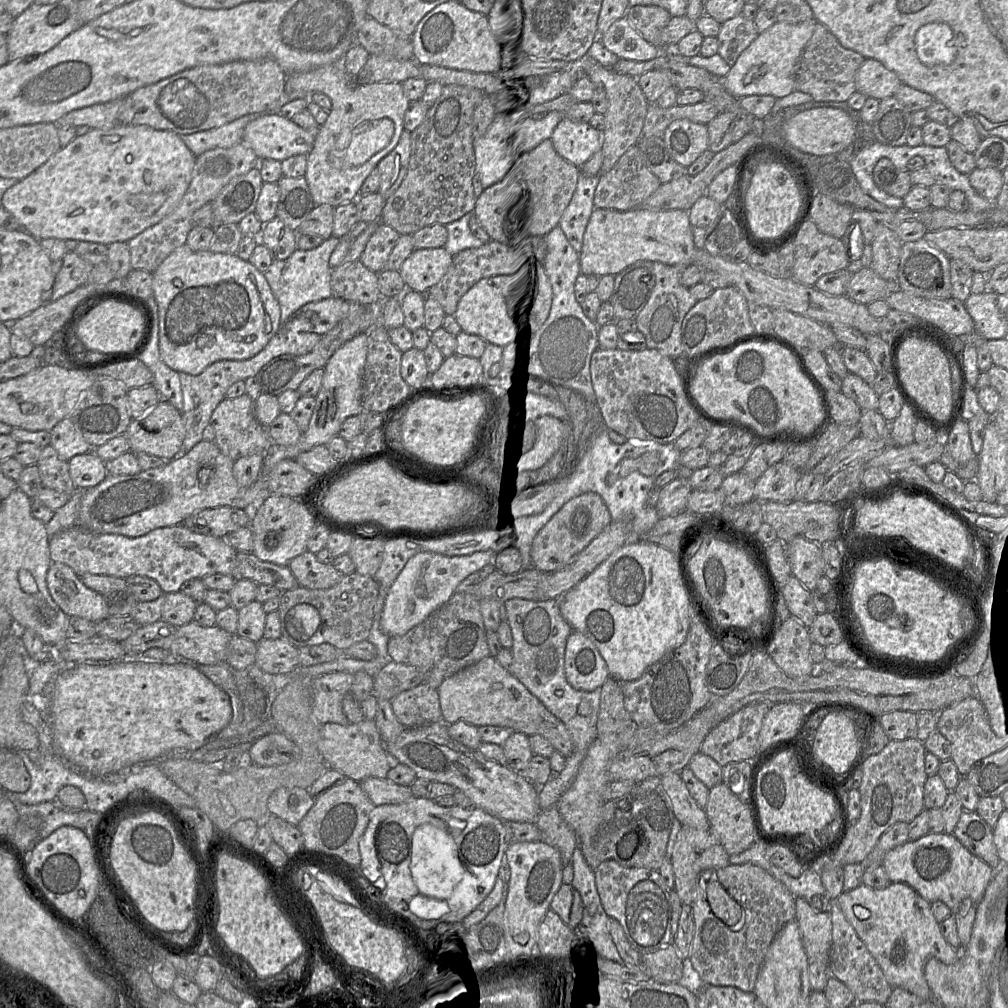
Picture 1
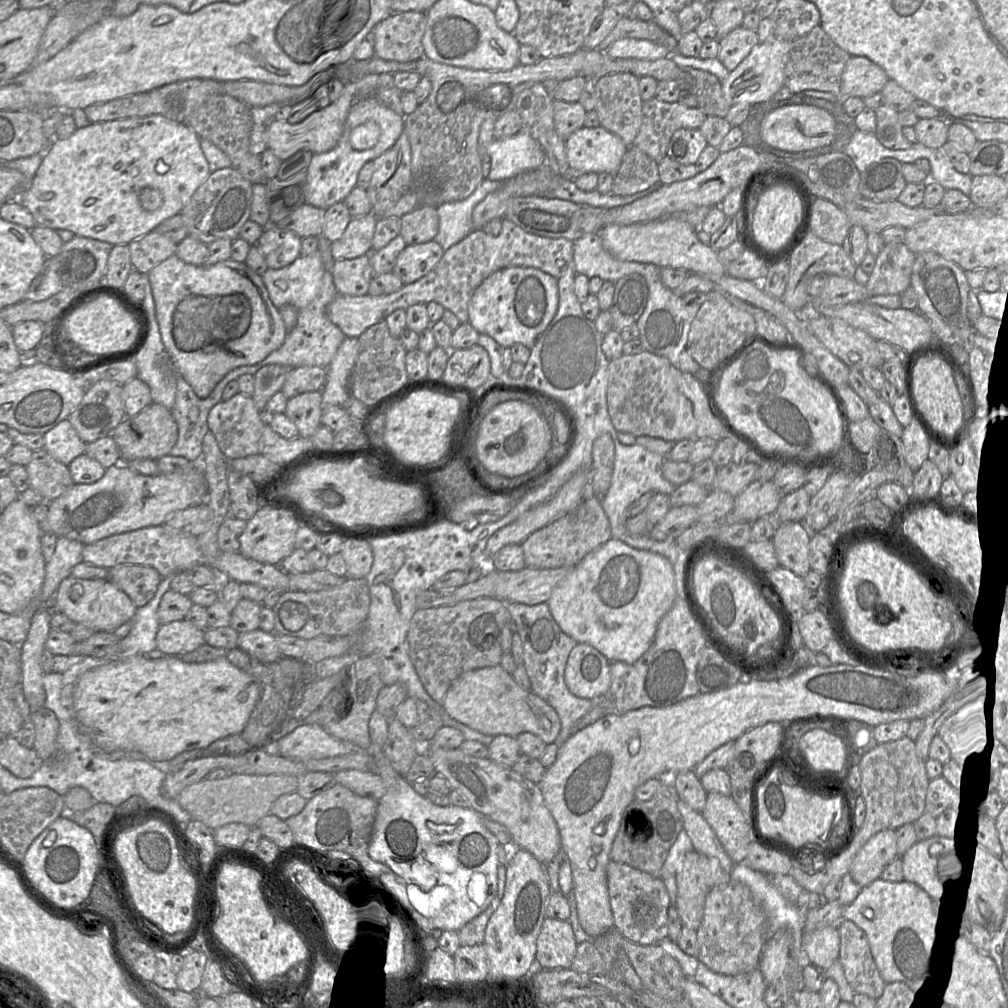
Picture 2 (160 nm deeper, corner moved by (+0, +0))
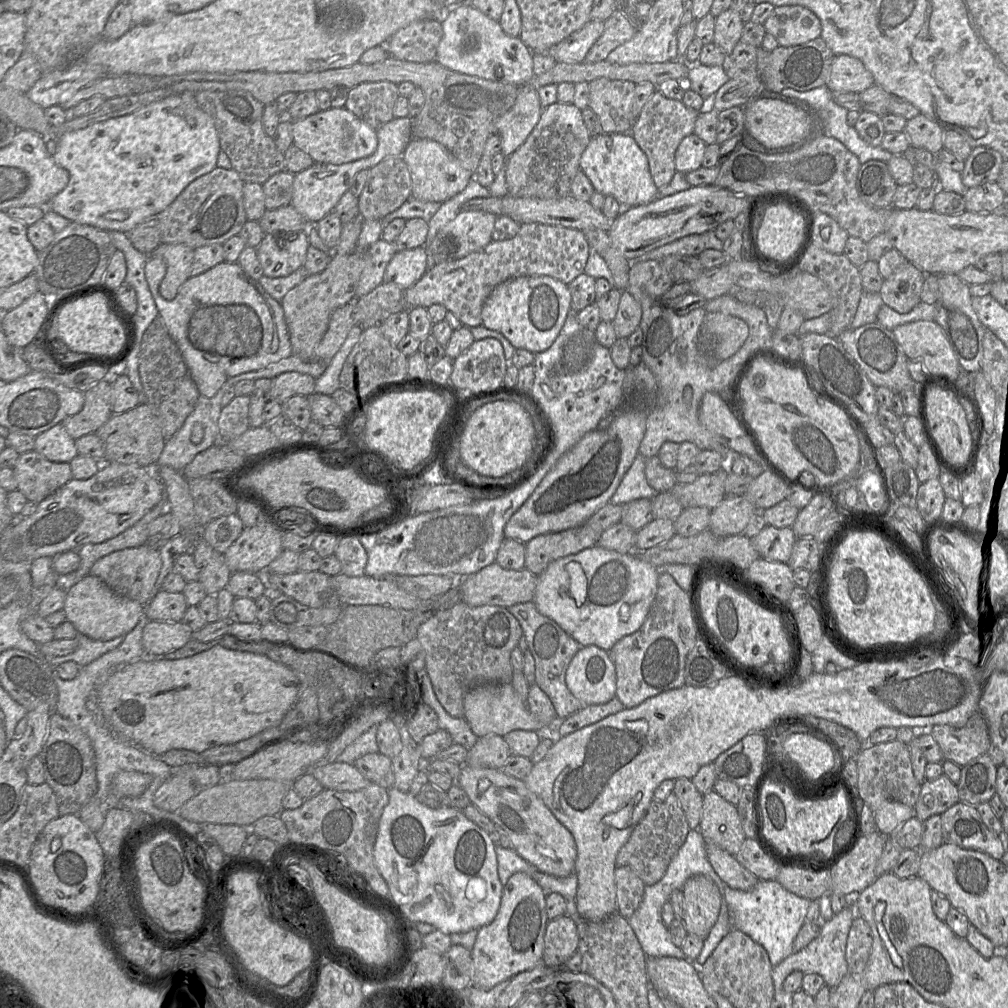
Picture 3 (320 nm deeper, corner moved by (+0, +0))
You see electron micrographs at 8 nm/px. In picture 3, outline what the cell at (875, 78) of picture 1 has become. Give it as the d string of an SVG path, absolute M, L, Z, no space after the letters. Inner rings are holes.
M835 55L827 88L832 92L860 93L874 85L874 77L865 65L850 55Z

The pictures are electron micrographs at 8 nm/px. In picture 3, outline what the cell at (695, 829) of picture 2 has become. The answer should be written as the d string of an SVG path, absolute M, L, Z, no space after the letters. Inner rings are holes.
M713 843L706 844L707 858L721 880L733 889L752 890L759 879L741 865L735 855Z

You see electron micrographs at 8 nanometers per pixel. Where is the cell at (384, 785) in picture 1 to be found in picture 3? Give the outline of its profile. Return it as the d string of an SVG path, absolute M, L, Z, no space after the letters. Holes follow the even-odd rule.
M333 762L324 766L316 766L310 773L323 785L324 789L335 791L358 791L369 782L353 764Z

